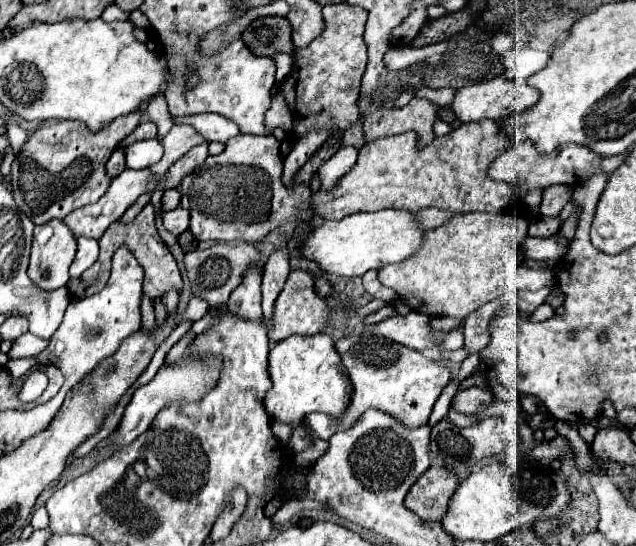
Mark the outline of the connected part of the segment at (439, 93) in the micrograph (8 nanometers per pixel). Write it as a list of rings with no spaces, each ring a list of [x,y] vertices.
[[[421,87],[413,93],[413,97],[425,97],[429,101],[433,101],[435,105],[451,105],[455,91],[453,89],[429,89],[429,87]]]

